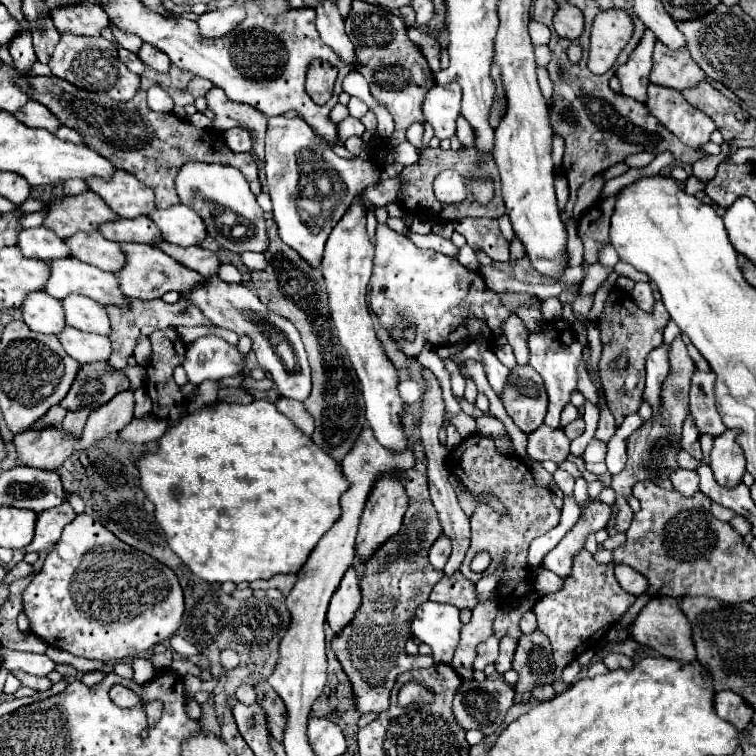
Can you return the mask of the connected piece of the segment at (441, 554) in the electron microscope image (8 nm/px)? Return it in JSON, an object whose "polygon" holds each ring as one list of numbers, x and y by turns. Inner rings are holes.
{"polygon":[[441,535,441,537,433,543,433,547,429,549,429,561,431,561,433,569,443,571,449,555,451,555,451,541,449,541,449,537]]}

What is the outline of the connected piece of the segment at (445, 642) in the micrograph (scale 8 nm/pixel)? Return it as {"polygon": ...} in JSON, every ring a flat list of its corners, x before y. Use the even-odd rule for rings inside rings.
{"polygon":[[427,601,417,607,411,633,421,643,431,645,435,663,451,663,461,633,459,609,455,605]]}

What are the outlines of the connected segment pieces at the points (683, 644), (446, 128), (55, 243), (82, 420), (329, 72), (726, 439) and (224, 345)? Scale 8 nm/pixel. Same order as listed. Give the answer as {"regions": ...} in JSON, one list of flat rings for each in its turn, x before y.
{"regions":[[[651,599,635,617,635,621,631,623,631,637,645,645,655,649,657,653,665,655,665,657,677,657,681,661,693,661,695,659,695,647,691,641,691,629,689,629,689,621,687,617,681,613,681,609,677,607,675,599]],[[457,83,435,85,423,101,425,121,433,125,435,137,447,139,455,133,455,119,459,117,461,87]],[[45,227,21,229,17,247,21,249,21,253,25,257,35,257,41,261,49,261,49,259,57,259,57,257,69,257,69,249,65,247,63,239]],[[80,409,77,413,67,413,60,428,67,434,71,434,75,439,80,438,82,430,89,416,89,410]],[[317,59,317,61,313,61,313,65,309,65,309,69,307,69,307,93,313,97,313,101,323,105,331,99,335,77,337,77,337,67,323,61,323,59]],[[727,429,713,439,709,465,717,483,723,487,735,487,743,479,745,457,741,453,741,445,737,445,737,429]],[[199,337,187,347,185,363,187,379,193,385,203,381,221,381,235,377,247,369,247,355,237,345,231,345,219,337]]]}

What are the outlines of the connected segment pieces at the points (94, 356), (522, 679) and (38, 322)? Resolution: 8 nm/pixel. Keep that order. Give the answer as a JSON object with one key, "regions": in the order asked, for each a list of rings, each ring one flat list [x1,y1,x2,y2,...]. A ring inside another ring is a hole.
{"regions":[[[65,327,57,339,61,341,63,349,79,363,95,363,109,359,111,355,111,343,107,337,93,335,93,333,81,333,79,329]],[[535,629,533,633,523,633,519,637,513,669,519,673,519,681,515,685,515,701,527,701,531,697,531,687,537,683,551,683,553,651,545,633]],[[33,291,21,305,23,321,29,329,39,333,59,333,65,327,61,301,49,297,45,291]]]}

